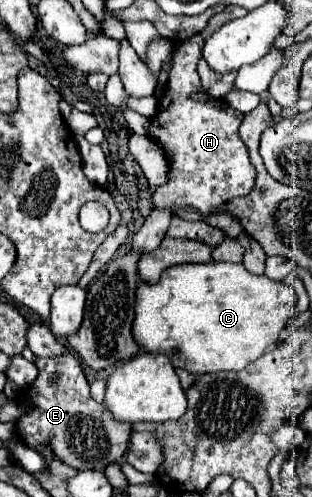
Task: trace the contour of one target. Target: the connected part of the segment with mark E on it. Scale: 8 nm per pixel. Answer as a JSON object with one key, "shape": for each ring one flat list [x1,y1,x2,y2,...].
{"shape":[[67,352,65,358,39,358,37,368,39,378,27,390,35,408,19,420,17,438,31,448,49,442,51,450,77,470,105,470,105,466,117,462,127,450,131,424,115,420,103,404,91,398,79,360]]}

